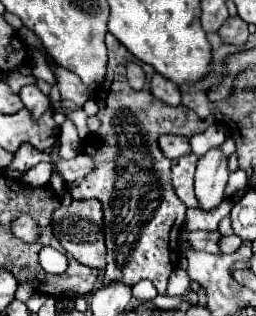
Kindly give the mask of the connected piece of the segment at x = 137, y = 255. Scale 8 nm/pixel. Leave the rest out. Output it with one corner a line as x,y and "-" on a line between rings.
106,35
108,47
108,91
104,99
98,99
98,119
102,127
98,133
84,141
84,153
96,163
94,171
70,185
68,191
74,199
102,199
104,205
104,233
106,233
106,273
104,283
122,279
130,287
140,279
150,279
158,289
158,295
166,293
170,273
178,263
178,237
182,233
186,205
172,193
170,187
170,159
158,149
158,137
162,135
160,119
172,121
172,133
192,137
204,133
212,119
200,119
186,105
172,107
158,101
148,87
134,91
126,79
126,63
138,63
146,77
154,75
154,67
138,61
114,35

